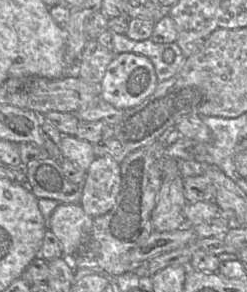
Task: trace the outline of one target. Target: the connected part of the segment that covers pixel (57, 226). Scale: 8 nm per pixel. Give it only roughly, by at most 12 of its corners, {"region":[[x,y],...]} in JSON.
{"region":[[59,204],[50,229],[74,256],[93,225],[79,204]]}

